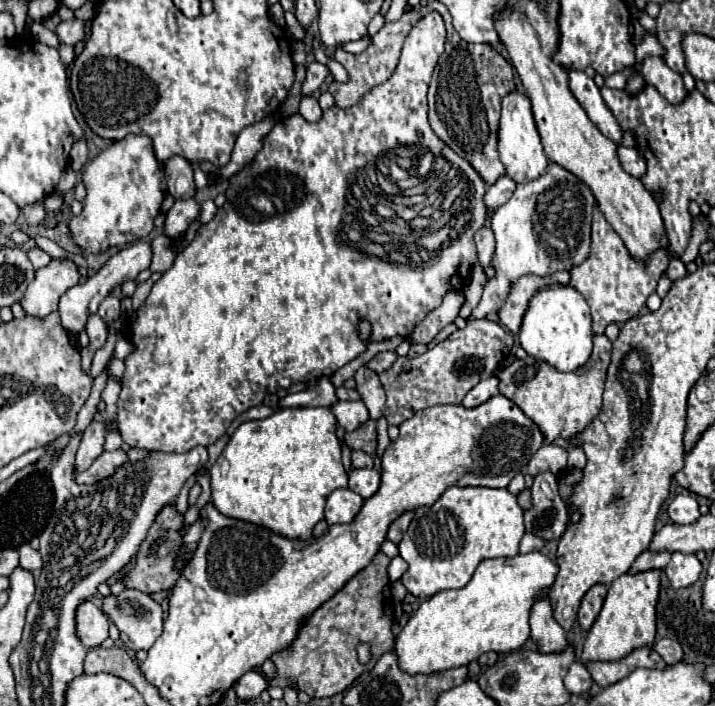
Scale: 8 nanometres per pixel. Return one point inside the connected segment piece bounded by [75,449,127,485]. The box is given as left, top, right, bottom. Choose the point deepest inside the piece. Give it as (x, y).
(106, 464)

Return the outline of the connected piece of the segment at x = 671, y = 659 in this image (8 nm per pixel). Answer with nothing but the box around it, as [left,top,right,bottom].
[653,639,683,665]

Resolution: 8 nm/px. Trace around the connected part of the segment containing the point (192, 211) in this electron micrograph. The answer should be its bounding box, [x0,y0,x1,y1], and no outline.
[165,199,201,237]

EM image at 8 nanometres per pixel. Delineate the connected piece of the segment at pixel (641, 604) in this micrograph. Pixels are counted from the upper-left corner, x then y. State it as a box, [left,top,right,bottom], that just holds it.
[581,571,659,663]

